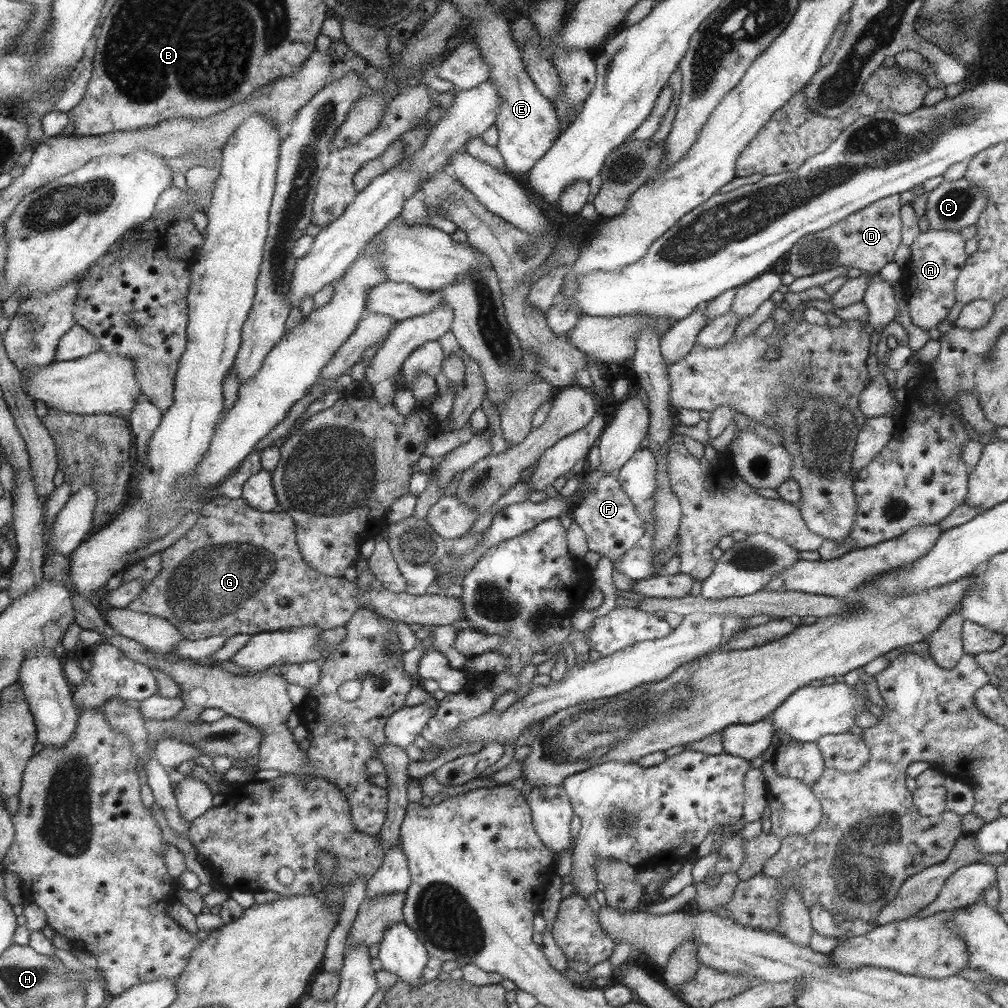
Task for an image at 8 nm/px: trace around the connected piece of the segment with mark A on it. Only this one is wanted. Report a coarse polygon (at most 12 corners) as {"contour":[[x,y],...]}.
{"contour":[[927,229],[901,267],[911,324],[947,318],[964,269],[956,230]]}

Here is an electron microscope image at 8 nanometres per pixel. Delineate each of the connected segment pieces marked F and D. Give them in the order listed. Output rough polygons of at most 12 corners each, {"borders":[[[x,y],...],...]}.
{"borders":[[[617,472],[569,514],[587,551],[620,560],[643,537]],[[899,195],[802,236],[800,278],[837,266],[878,274],[900,243]]]}

